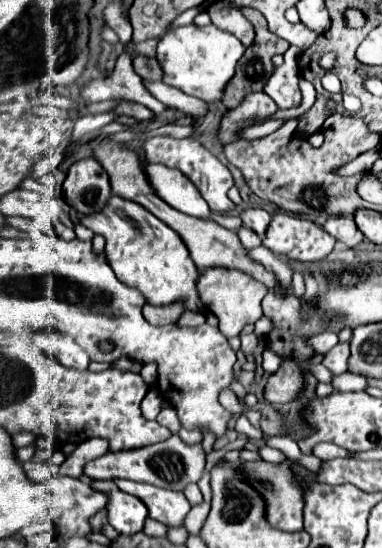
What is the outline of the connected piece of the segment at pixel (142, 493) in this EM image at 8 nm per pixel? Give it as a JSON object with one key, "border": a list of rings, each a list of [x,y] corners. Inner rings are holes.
{"border":[[[118,479],[116,485],[122,491],[138,497],[148,507],[148,517],[164,525],[174,525],[174,527],[184,525],[184,517],[190,511],[190,503],[184,497],[184,493],[162,489],[150,483],[136,483],[128,479]]]}

